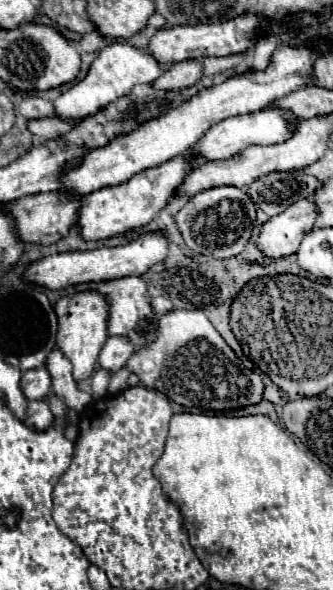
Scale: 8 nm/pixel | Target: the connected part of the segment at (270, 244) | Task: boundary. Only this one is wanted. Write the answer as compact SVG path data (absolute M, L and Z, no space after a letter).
M311 199L295 201L283 213L263 223L257 237L257 247L271 259L293 255L303 237L315 227L315 219L317 205L313 205Z

